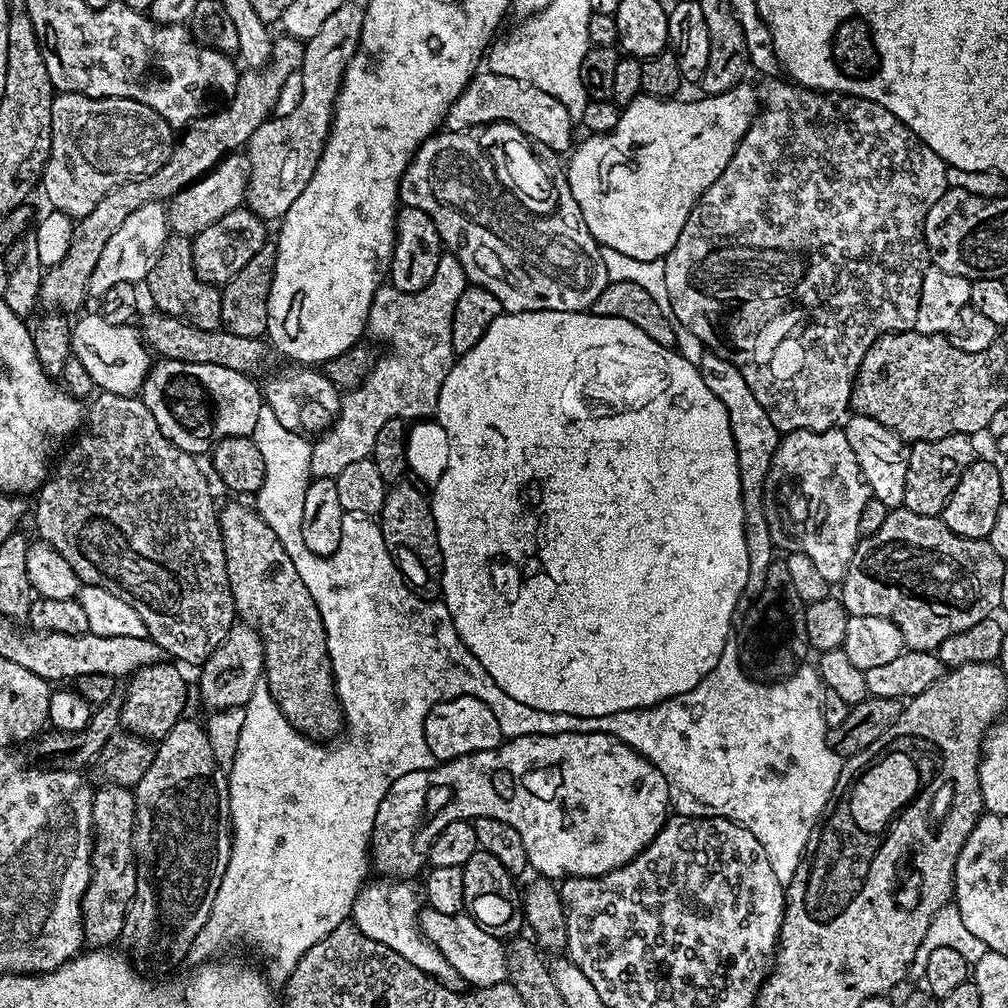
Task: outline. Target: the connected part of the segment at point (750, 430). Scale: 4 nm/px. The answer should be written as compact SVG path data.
M705 351L702 362L698 366L702 382L714 390L714 394L726 406L726 414L730 418L730 430L734 434L734 446L738 450L738 472L742 478L742 502L744 503L744 525L746 526L746 550L750 554L750 574L744 587L749 597L756 597L764 588L766 570L774 559L774 545L770 538L770 526L764 513L764 483L770 470L770 462L774 450L780 444L782 433L770 422L770 414L762 410L758 398L754 398L754 390L746 386L746 378L726 358L715 356Z

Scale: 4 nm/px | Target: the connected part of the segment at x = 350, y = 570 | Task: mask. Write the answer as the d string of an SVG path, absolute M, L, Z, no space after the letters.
M261 406L258 410L258 422L251 437L262 454L262 462L266 462L266 478L254 494L254 500L256 500L254 507L256 513L266 522L266 526L270 526L270 530L274 530L274 534L278 534L278 538L282 542L286 554L290 554L302 582L306 582L306 590L310 590L310 598L314 598L314 602L318 606L318 614L322 614L324 633L328 639L328 657L332 663L332 679L336 682L336 698L340 701L340 711L344 713L344 733L342 739L331 746L305 736L285 716L281 716L280 708L274 702L267 683L264 682L254 686L254 692L250 694L248 703L244 707L217 709L208 714L209 718L205 719L204 725L210 741L210 750L214 753L215 761L221 767L226 768L228 777L228 805L232 811L232 849L230 850L230 862L226 862L226 874L222 874L218 894L214 894L214 906L210 906L210 918L206 918L206 926L202 926L202 930L198 930L198 938L194 938L192 943L190 956L191 959L194 958L193 961L207 961L209 958L223 953L220 951L230 947L231 944L249 944L250 947L257 948L261 958L268 963L267 979L276 986L287 984L290 974L294 970L294 966L298 966L302 954L306 954L306 950L310 950L310 946L322 942L322 938L329 936L338 925L349 919L352 903L369 879L372 831L374 830L374 818L378 814L378 806L381 805L390 786L398 778L436 766L437 761L430 753L430 748L426 743L425 720L429 710L435 704L440 703L441 700L453 700L459 696L473 696L486 702L486 706L490 706L490 710L494 710L502 734L509 740L519 736L553 736L563 732L609 732L612 736L617 736L619 740L629 744L639 756L646 757L655 768L662 770L668 783L668 798L671 807L679 815L721 816L727 820L733 820L743 828L748 828L750 834L754 834L754 838L758 838L758 842L762 842L762 850L766 850L766 858L770 858L770 866L774 866L774 874L778 878L778 882L787 886L794 878L800 865L800 859L804 856L806 842L810 838L810 834L816 831L825 815L826 809L833 799L838 778L841 776L842 757L828 745L828 729L825 728L822 718L822 698L826 689L820 680L820 673L816 671L815 667L797 667L795 672L776 682L780 684L759 684L758 681L751 680L744 673L744 668L740 665L740 652L735 648L735 643L730 642L724 647L722 658L718 658L718 666L714 666L714 670L710 670L710 674L704 673L704 676L700 676L700 680L696 680L696 684L692 684L692 688L684 688L684 692L668 692L668 696L660 696L660 700L652 700L652 704L632 704L632 708L616 708L616 712L600 712L600 692L596 692L596 696L588 696L588 704L580 704L580 668L576 668L576 660L572 660L572 664L568 664L568 660L564 660L564 712L560 712L560 708L536 708L536 704L524 704L524 700L516 700L514 695L508 696L508 694L512 694L512 692L508 692L508 688L506 688L506 692L500 691L500 688L496 688L496 684L492 684L492 680L488 680L488 676L484 676L484 672L480 672L480 664L476 664L476 660L472 660L470 650L460 640L458 630L450 618L448 607L443 602L433 602L431 599L417 594L404 583L403 576L392 561L391 554L388 553L384 535L375 519L355 514L345 515L342 522L342 538L338 542L333 556L316 556L307 548L300 529L304 495L310 483L310 458L312 457L312 444L307 435L286 430L286 426L282 426L282 422L278 422L278 418L274 418L274 410Z

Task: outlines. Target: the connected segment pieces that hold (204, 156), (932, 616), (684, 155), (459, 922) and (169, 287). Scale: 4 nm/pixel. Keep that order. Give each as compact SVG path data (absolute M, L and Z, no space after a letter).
M280 34L272 42L272 58L259 70L244 70L240 72L240 81L236 83L236 92L227 97L225 108L217 112L201 114L183 129L178 143L173 147L170 158L158 170L149 172L147 176L137 176L110 190L100 199L98 206L90 210L90 214L79 217L75 221L70 250L66 250L66 258L53 268L45 271L40 287L41 305L48 310L68 310L64 308L80 308L84 300L89 299L88 283L94 272L94 266L101 257L102 248L110 236L118 230L118 226L134 210L140 206L156 201L167 202L177 196L183 188L187 188L195 180L200 179L205 172L212 171L225 156L239 153L247 145L248 140L262 126L265 120L273 115L273 108L282 84L292 72L297 71L304 57L304 44L287 34Z
M903 506L889 511L888 517L872 536L865 536L850 558L850 566L838 585L838 598L846 606L849 616L886 618L898 626L905 645L913 652L939 649L950 634L970 630L974 622L982 622L997 611L1002 602L1002 574L1006 561L987 540L962 538L946 526L940 516L914 514Z
M745 82L717 96L704 94L701 95L701 100L680 100L681 98L661 98L641 94L635 100L623 105L618 124L613 129L600 135L589 135L587 137L589 140L584 140L581 144L579 141L575 145L574 151L566 160L570 194L574 194L574 202L578 202L578 210L582 210L582 218L586 218L586 226L601 249L607 250L609 253L611 253L610 251L621 252L626 259L641 260L644 264L650 263L651 260L663 261L668 251L674 246L674 242L678 242L678 234L682 234L682 226L686 226L686 218L690 214L690 210L694 210L694 206L702 198L702 194L706 194L706 190L710 190L710 186L714 182L718 182L722 170L726 170L730 158L734 158L734 150L738 146L738 142L756 120L758 92L757 89L755 92L750 85L751 83Z
M425 907L421 911L418 927L421 934L442 954L442 958L446 958L446 962L450 962L450 966L454 966L457 977L468 983L465 985L471 986L473 989L489 988L507 981L508 958L505 945L471 916L438 914L438 910Z
M169 235L165 244L152 261L146 279L148 296L153 300L155 311L173 316L175 320L183 320L185 324L198 330L214 330L220 328L222 318L221 289L208 284L194 270L192 242L187 236Z

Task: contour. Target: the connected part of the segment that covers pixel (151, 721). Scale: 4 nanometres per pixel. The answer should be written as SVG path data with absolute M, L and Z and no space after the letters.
M161 662L142 666L133 672L124 691L124 705L121 708L121 725L135 736L159 742L185 715L184 703L188 700L188 684L175 668L175 663Z

